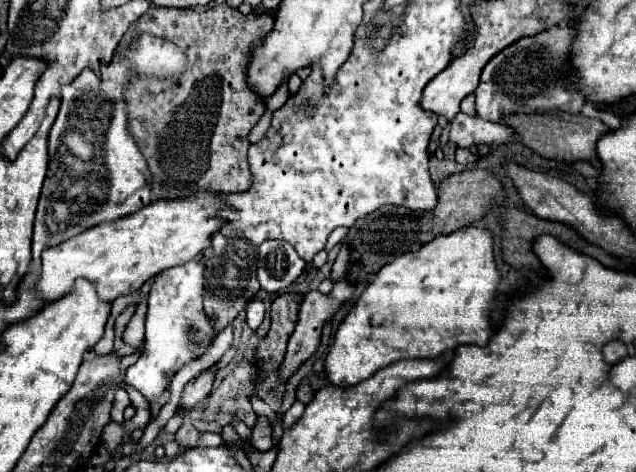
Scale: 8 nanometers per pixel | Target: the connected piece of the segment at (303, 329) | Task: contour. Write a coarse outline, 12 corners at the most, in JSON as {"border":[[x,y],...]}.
{"border":[[346,279],[308,291],[280,365],[288,379],[320,343],[322,327],[354,295]]}

